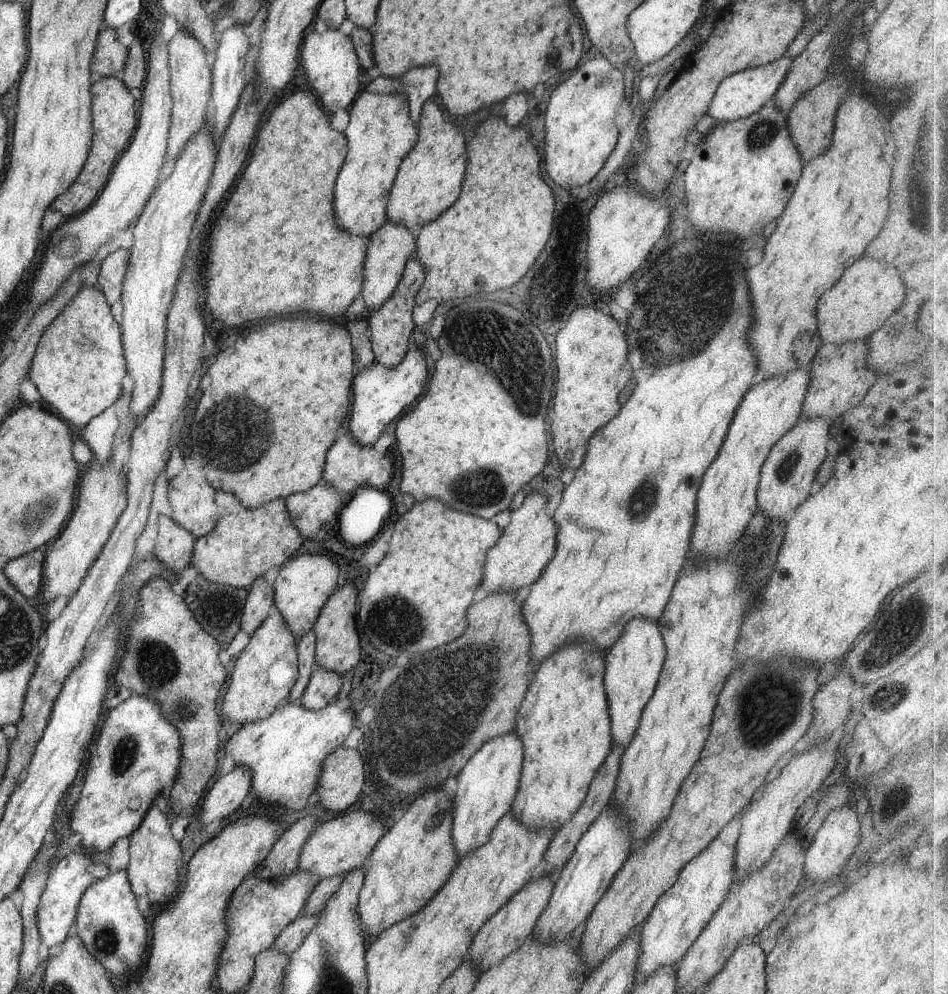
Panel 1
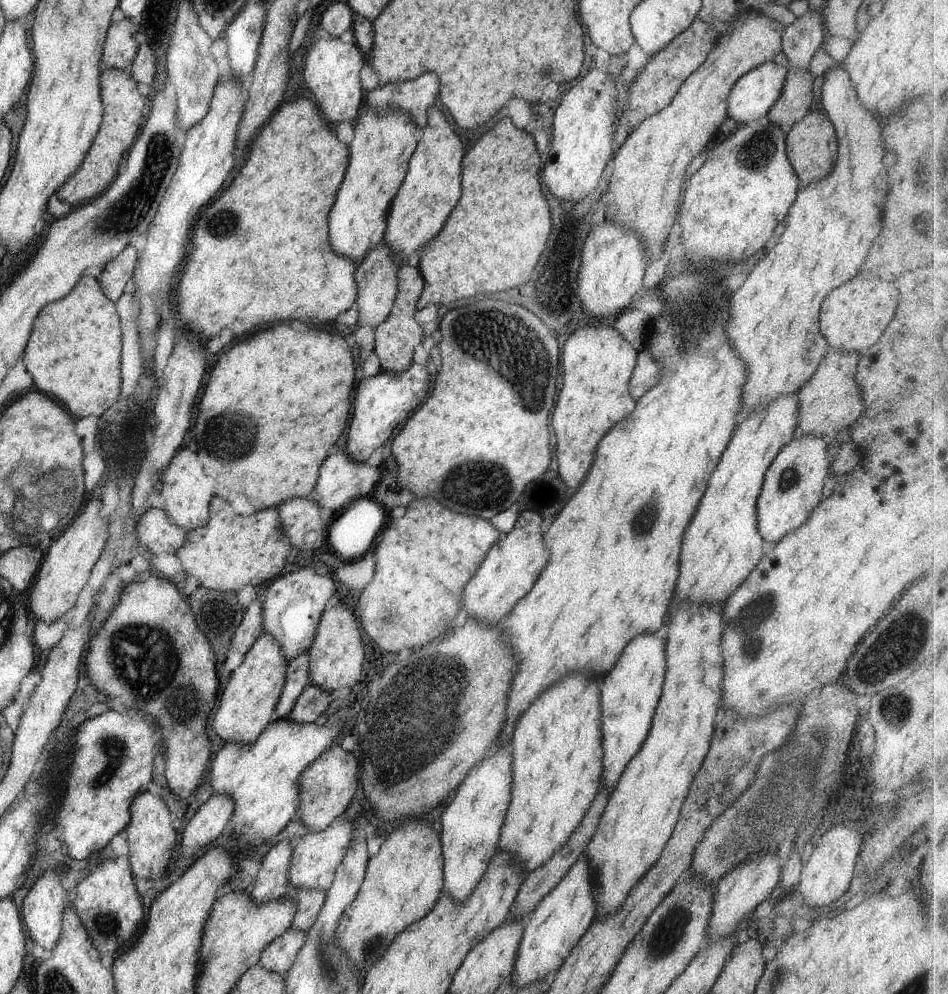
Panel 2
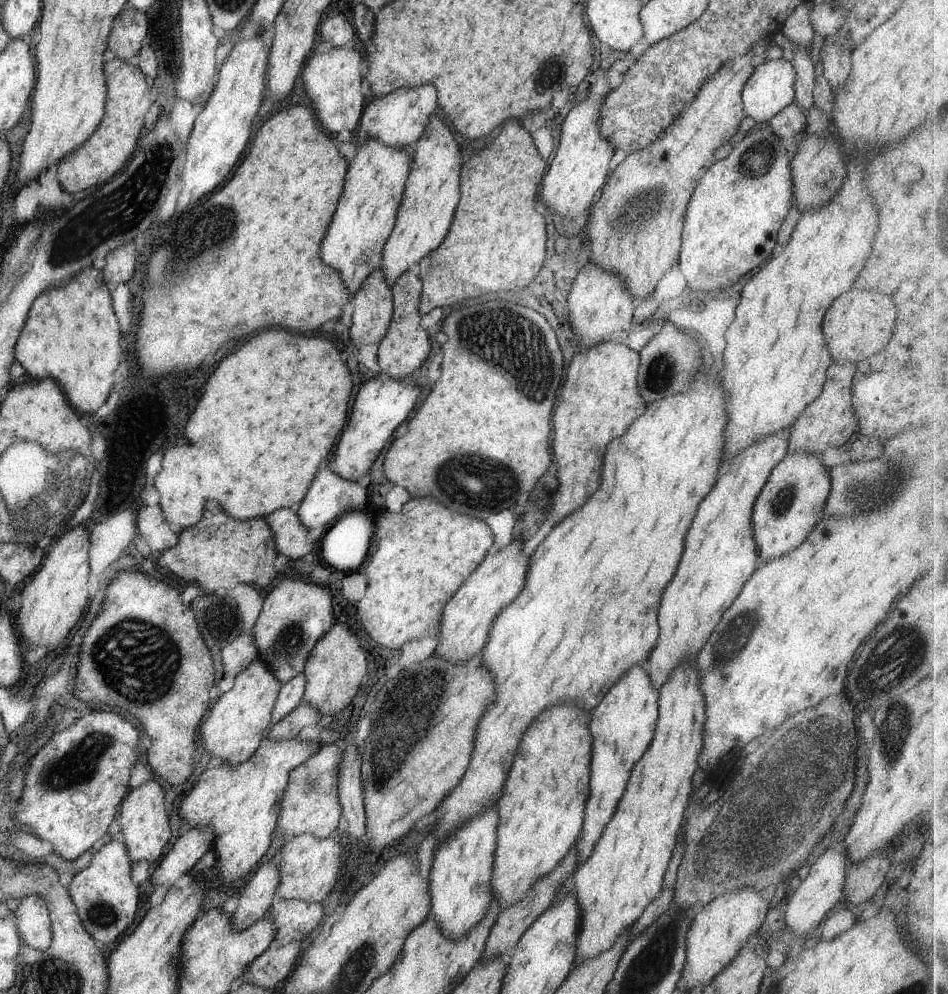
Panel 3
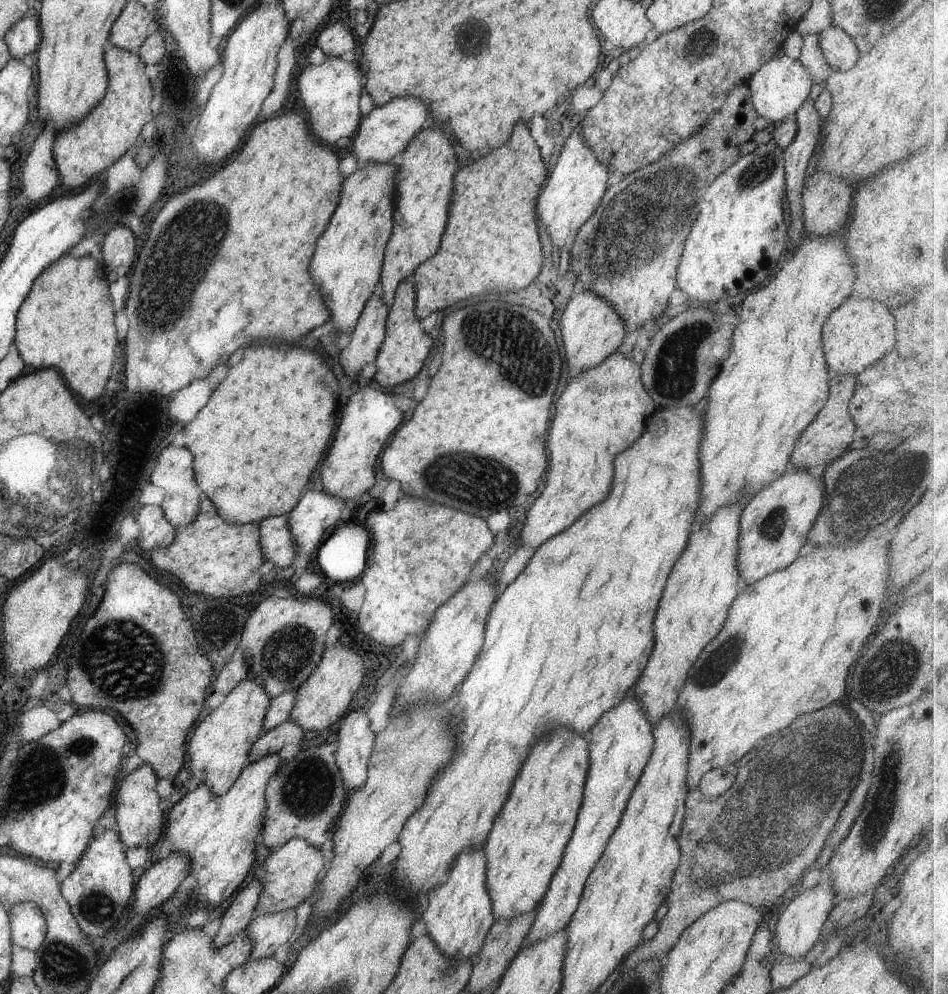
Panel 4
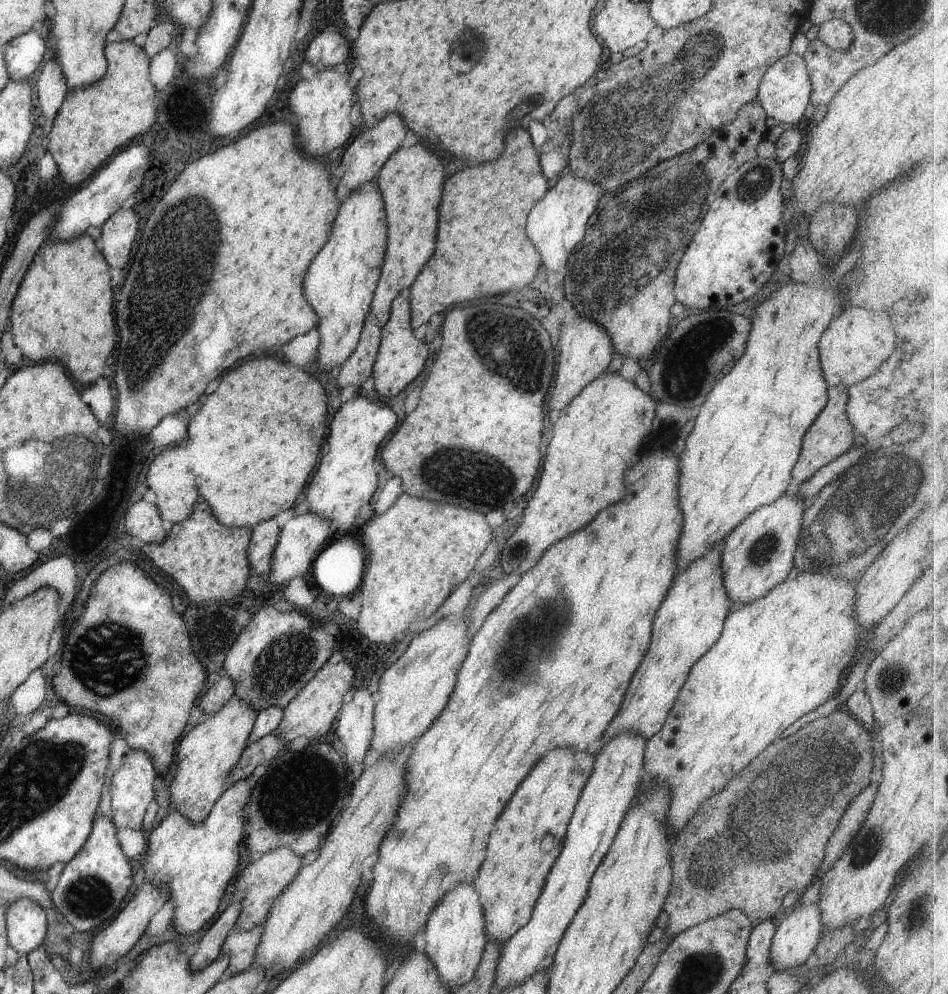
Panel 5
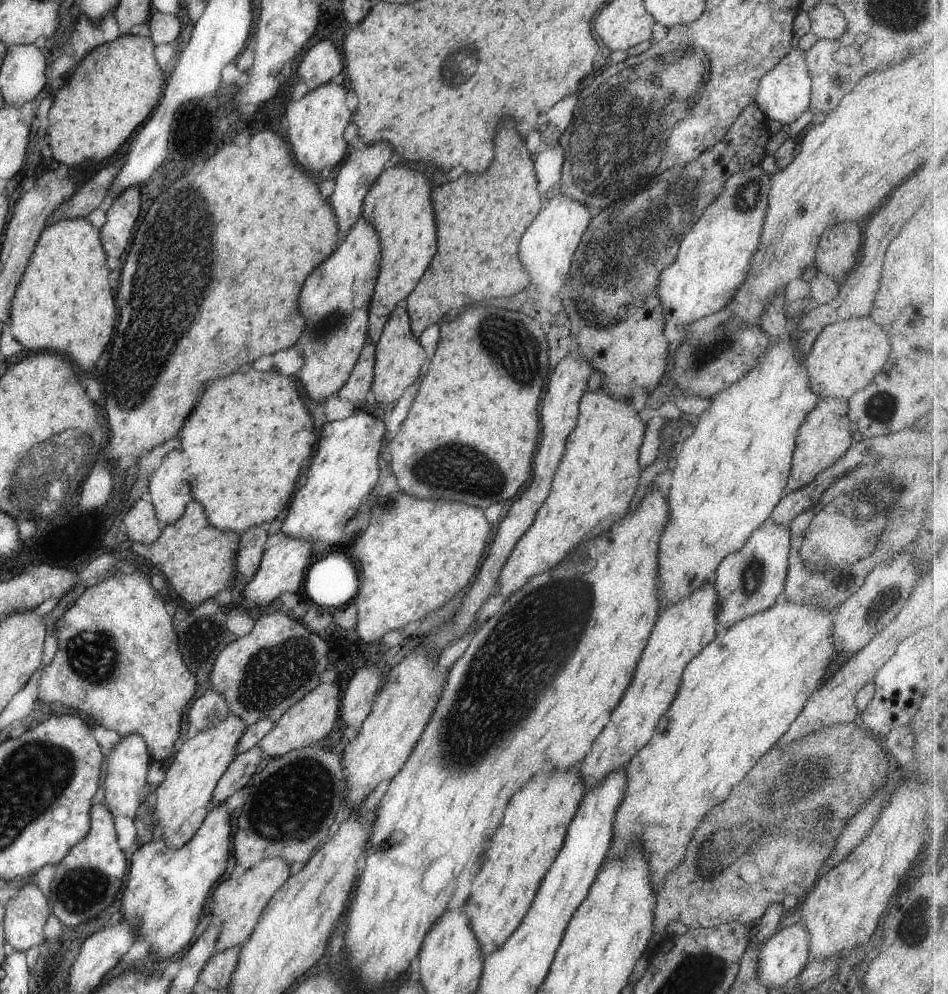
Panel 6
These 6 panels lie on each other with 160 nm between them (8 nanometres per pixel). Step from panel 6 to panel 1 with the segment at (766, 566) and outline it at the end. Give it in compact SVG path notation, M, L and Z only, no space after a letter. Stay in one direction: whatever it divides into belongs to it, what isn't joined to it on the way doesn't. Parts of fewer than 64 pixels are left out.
M800 418L768 452L760 470L757 485L757 510L772 520L785 520L804 500L808 500L820 465L826 460L827 441L831 438L830 424L822 418Z

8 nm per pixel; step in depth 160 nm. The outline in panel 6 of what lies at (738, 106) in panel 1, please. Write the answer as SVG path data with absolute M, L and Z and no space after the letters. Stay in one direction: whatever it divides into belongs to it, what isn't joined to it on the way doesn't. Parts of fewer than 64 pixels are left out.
M800 48L791 49L760 79L755 103L767 119L776 120L783 125L792 124L801 114L809 110L811 88L812 81L808 74L805 51Z

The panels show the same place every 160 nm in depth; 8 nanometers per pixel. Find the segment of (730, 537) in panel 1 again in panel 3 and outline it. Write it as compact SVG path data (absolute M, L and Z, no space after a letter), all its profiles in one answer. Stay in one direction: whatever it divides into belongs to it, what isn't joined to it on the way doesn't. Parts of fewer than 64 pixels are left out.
M783 429L739 451L699 504L686 533L682 560L662 594L658 610L660 638L646 662L646 672L650 672L650 680L658 692L678 665L697 656L726 609L756 570L759 554L751 523L753 506L772 469L788 454L790 433L791 429Z

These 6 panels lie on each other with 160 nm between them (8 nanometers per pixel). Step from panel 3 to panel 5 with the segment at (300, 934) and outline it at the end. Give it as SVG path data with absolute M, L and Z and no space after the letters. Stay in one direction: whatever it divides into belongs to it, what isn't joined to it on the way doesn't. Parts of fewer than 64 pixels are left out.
M261 926L254 927L249 931L230 929L227 937L223 940L222 954L229 958L225 977L232 976L250 969L255 962L255 950L263 929Z

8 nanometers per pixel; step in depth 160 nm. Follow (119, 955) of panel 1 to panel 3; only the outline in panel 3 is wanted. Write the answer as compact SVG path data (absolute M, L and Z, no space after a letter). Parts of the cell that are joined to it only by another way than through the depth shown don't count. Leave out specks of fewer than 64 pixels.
M110 841L92 856L86 868L73 875L72 882L67 886L84 927L104 946L122 936L136 918L140 890L131 879L132 863L123 842Z

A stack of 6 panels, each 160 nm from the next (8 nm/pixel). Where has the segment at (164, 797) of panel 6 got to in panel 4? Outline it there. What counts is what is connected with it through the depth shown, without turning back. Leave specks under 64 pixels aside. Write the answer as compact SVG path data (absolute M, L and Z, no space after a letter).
M244 656L240 660L226 663L214 682L214 692L225 694L226 700L212 710L200 722L200 726L194 728L186 746L193 781L196 784L206 784L214 794L228 792L230 786L235 784L242 770L249 764L250 748L265 732L263 722L271 699L263 685L259 685L256 680L247 680L249 672L250 668Z

